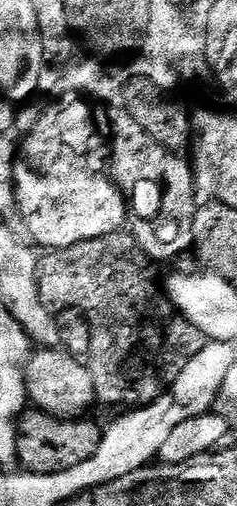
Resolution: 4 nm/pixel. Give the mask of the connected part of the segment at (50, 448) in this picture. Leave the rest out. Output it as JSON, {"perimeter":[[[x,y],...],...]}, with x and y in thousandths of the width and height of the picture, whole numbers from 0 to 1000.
{"perimeter":[[[127,810],[84,830],[72,854],[84,921],[127,939],[266,935],[266,927],[300,927],[316,919],[338,919],[346,911],[401,903],[401,887],[418,887],[430,858],[430,838],[388,836],[376,824],[236,828],[194,812]]]}

